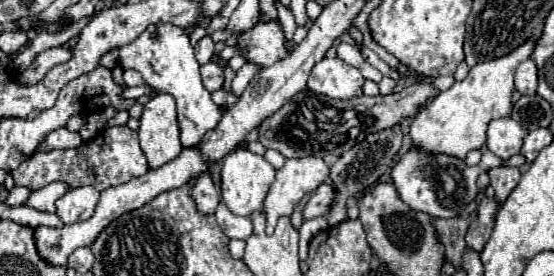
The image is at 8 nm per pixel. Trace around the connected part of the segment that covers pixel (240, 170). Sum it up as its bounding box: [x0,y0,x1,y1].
[221,149,275,215]

